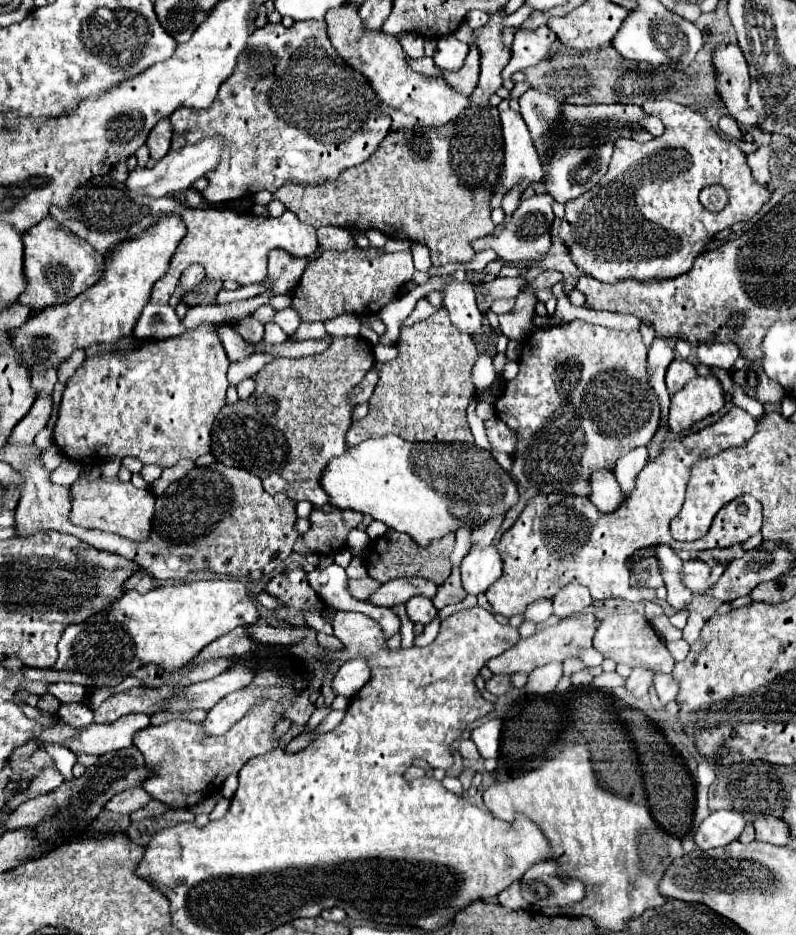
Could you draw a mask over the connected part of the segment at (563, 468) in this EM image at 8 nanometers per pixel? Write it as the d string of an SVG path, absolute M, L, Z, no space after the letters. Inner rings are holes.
M583 320L537 328L523 340L519 374L505 384L503 396L495 402L495 410L519 436L511 476L533 494L567 492L589 496L589 474L593 468L613 470L617 458L637 446L647 446L661 426L661 406L649 386L647 346L643 344L641 332L613 330Z

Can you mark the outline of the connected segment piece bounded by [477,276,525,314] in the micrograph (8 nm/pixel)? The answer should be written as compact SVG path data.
M521 276L517 278L495 278L493 282L489 284L483 284L481 288L481 296L483 296L483 302L479 302L479 310L485 314L489 310L489 306L493 304L493 300L497 298L515 298L519 294L519 288L525 280Z

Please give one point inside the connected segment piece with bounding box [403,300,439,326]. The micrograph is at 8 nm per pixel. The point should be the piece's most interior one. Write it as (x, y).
(423, 310)

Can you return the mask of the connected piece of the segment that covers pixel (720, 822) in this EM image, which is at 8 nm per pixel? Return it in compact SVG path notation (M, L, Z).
M717 810L711 812L701 826L695 832L695 842L701 850L709 850L709 848L719 848L719 846L727 846L729 842L737 840L739 834L743 832L747 820L743 818L741 812L733 812L733 810Z

